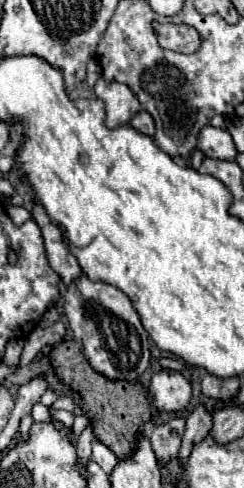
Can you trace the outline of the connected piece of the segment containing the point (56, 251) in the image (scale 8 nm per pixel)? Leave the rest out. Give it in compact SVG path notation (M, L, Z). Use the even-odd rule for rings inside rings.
M37 202L33 206L33 218L41 226L41 230L43 230L43 240L45 240L45 250L47 250L49 266L61 276L65 286L73 284L83 272L81 272L81 268L77 264L77 258L69 252L69 246L63 244L61 230L49 222L43 206L37 204Z

